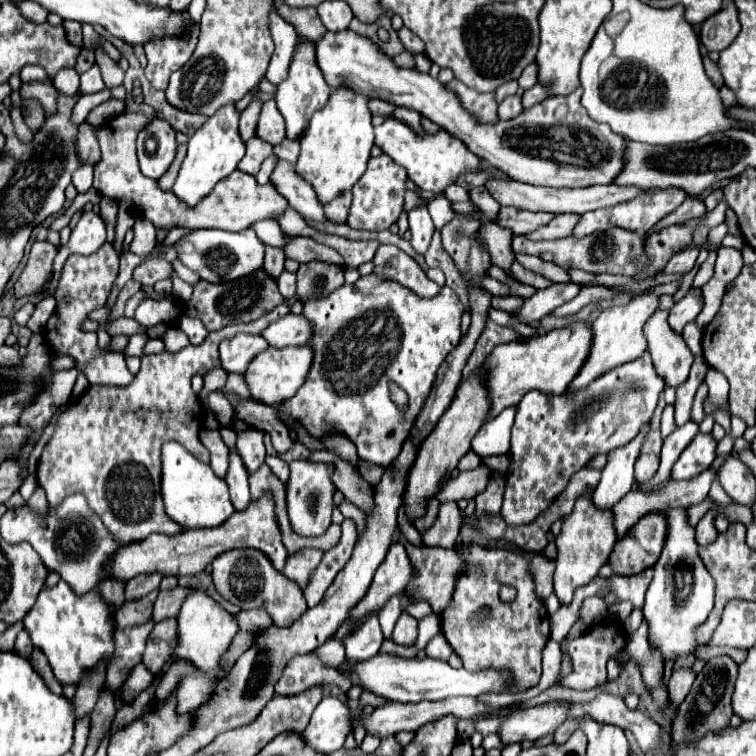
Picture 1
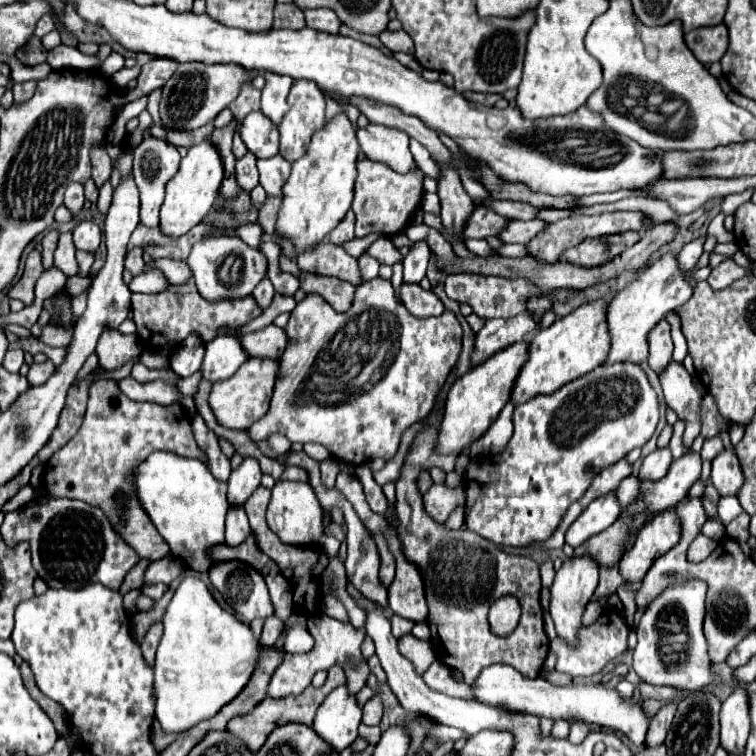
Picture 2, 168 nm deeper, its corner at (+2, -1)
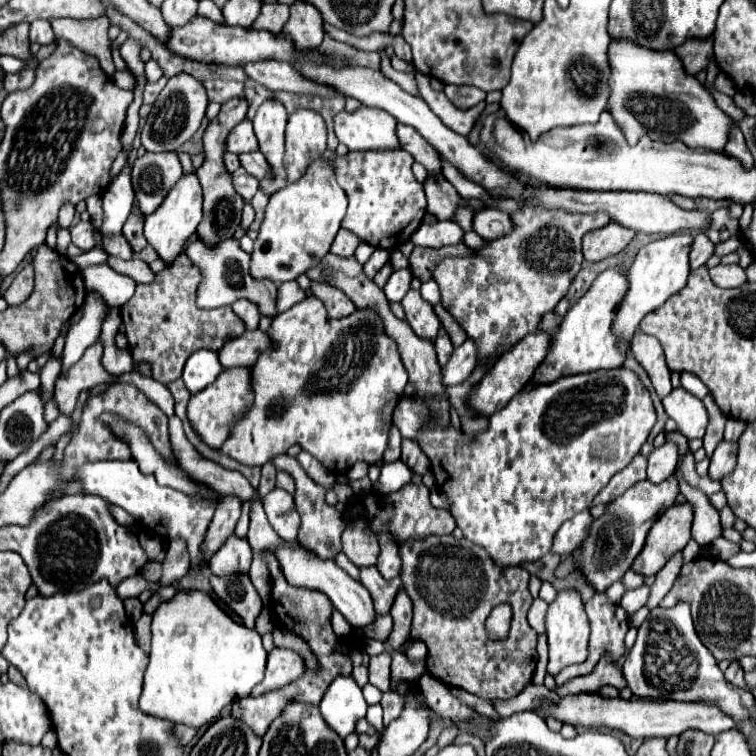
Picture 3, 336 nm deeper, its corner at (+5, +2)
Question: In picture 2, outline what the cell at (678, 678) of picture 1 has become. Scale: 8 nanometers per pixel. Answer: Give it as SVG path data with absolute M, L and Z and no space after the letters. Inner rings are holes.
M668 702L664 704L658 714L652 718L650 722L650 728L648 728L648 736L646 736L646 746L648 748L654 748L654 746L660 746L666 738L666 732L672 724L672 718L674 718L674 712L676 712L676 702Z

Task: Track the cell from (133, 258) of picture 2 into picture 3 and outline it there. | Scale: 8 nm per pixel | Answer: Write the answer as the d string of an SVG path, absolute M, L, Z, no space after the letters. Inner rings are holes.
M111 235L111 237L103 237L103 249L119 259L131 259L133 253L127 245L127 239L123 235Z

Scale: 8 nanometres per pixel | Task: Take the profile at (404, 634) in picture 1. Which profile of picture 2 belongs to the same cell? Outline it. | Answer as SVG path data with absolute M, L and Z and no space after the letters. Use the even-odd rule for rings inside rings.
M404 634L398 638L398 650L414 664L418 674L424 674L426 668L436 660L430 640L420 640L414 634Z

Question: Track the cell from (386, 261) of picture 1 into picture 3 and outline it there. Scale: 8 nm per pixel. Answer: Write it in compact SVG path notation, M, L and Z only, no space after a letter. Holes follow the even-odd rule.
M413 289L403 297L401 305L405 309L407 323L411 325L415 335L433 343L439 331L439 319L433 313L433 307L419 295L419 291L413 291Z

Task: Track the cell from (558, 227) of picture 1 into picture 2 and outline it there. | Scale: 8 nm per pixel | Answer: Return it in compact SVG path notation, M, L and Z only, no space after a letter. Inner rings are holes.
M512 220L506 228L506 232L502 232L500 240L508 242L508 244L528 244L546 226L548 226L548 222L544 222L544 220L530 220L530 222Z

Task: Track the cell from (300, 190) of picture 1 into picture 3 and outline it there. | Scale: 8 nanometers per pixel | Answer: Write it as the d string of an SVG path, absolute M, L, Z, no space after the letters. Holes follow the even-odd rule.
M259 151L241 153L241 155L239 155L239 163L241 163L241 167L243 167L247 173L255 175L257 179L259 179L259 177L267 177L267 161L265 161L265 157L263 157Z

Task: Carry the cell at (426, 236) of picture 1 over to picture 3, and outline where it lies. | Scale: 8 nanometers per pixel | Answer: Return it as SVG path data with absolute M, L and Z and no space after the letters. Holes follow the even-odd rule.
M401 269L401 271L395 271L387 285L383 287L383 293L387 297L389 303L395 303L395 301L401 301L403 295L409 291L409 285L411 285L411 273L407 273L407 269Z

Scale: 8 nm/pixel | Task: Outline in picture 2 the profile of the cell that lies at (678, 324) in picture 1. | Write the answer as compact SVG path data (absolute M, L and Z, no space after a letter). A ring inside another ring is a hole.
M660 320L654 330L650 332L650 368L660 374L662 368L670 362L672 358L672 336L670 336L670 326L666 320Z

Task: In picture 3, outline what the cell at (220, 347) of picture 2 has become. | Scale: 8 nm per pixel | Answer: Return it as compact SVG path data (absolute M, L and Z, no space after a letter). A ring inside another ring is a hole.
M201 349L201 351L195 351L187 359L181 379L183 379L185 387L189 389L189 393L199 393L207 385L211 385L221 371L223 369L219 365L217 353L211 353L207 349Z

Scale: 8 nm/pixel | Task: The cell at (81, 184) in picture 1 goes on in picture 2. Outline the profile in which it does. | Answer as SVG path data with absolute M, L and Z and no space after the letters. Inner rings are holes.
M72 182L68 188L66 188L66 194L64 194L64 204L72 210L72 214L76 216L84 204L84 184L80 182Z

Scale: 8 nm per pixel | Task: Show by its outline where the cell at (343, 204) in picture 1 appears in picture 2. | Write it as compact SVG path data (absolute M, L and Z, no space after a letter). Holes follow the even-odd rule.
M348 210L346 216L340 220L340 224L330 232L330 242L334 244L342 244L346 240L352 240L354 238L354 212Z

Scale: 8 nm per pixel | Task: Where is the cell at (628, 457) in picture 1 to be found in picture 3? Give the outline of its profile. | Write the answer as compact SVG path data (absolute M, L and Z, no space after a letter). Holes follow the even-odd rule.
M589 511L577 513L569 521L565 521L553 537L551 553L563 557L563 555L571 555L575 549L579 549L579 545L583 543L583 537L587 537L587 525L591 525L591 521L593 519L589 517Z

